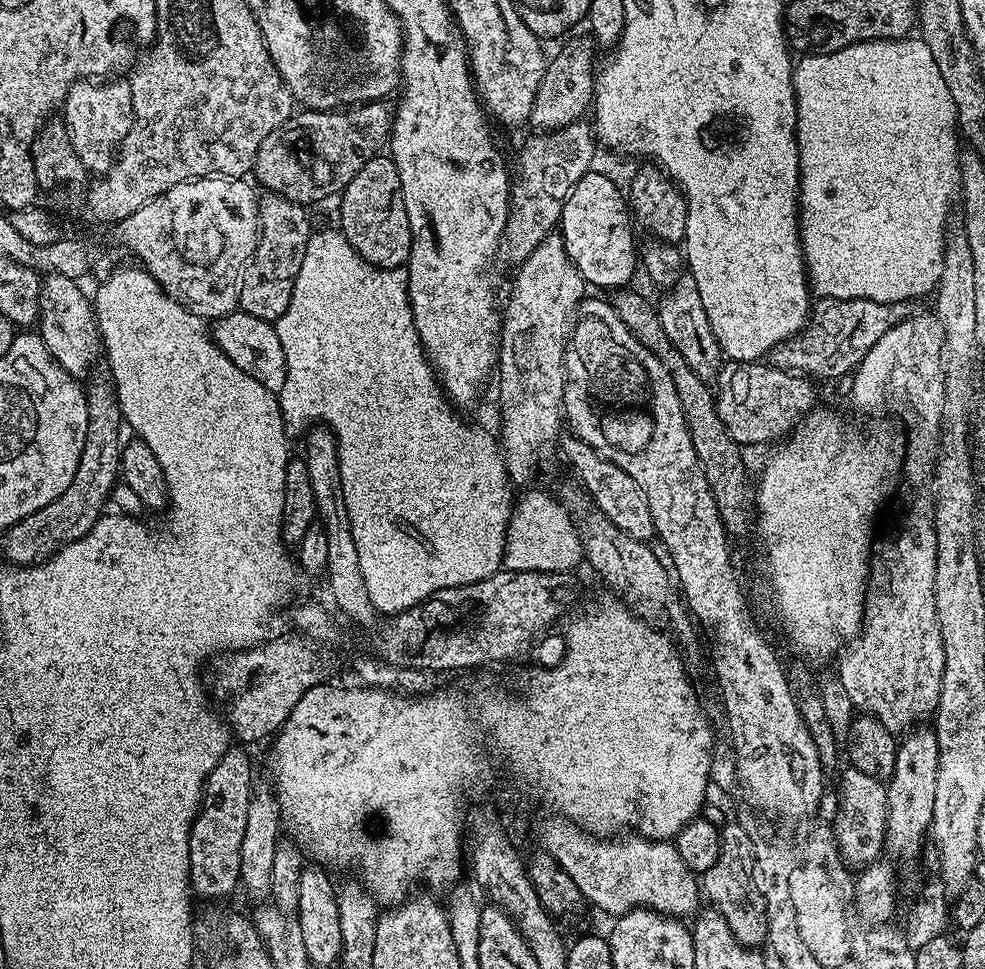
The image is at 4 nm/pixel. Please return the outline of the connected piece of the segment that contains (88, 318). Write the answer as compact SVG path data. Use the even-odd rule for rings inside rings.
M49 272L40 285L40 315L38 335L50 350L52 359L71 376L84 378L91 373L96 359L101 359L99 329L93 301L79 288L76 280L66 278L60 272Z

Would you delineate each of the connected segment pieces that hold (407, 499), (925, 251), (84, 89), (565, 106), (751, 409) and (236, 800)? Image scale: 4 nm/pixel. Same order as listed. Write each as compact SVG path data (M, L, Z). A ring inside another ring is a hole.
M335 227L324 228L321 230L313 231L312 237L306 242L306 254L302 258L302 270L298 270L298 278L294 278L294 294L290 294L290 306L286 306L286 314L282 314L275 320L276 326L276 339L275 343L282 350L282 354L286 358L286 382L284 389L278 393L279 399L288 400L292 395L296 395L300 399L300 408L304 412L308 412L308 416L312 422L319 421L321 425L331 428L333 434L336 436L336 449L338 450L338 458L340 459L340 481L342 482L342 490L344 491L344 505L348 511L348 518L350 526L352 527L352 534L354 542L358 546L358 562L362 568L364 581L366 582L366 590L370 596L370 602L375 604L377 609L388 611L388 614L395 614L404 612L408 608L415 608L417 604L421 604L423 600L429 600L438 590L446 590L454 586L466 586L478 582L482 578L490 578L495 572L501 571L504 560L504 543L508 540L508 519L513 519L514 516L514 496L512 500L513 489L510 487L508 479L507 468L500 466L496 468L492 464L488 464L488 452L484 448L497 447L498 440L495 435L492 436L488 432L483 432L480 428L471 428L464 420L459 420L457 409L453 407L447 396L437 394L432 400L432 408L427 408L428 400L424 396L420 396L420 388L429 388L432 392L439 393L441 391L440 381L436 379L436 373L431 364L428 363L425 355L424 348L420 344L420 335L414 326L414 318L412 317L412 307L408 301L408 269L401 266L398 268L375 268L370 262L366 262L354 250L354 246L350 246L350 242L346 242L344 235L339 232Z
M905 38L903 40L867 40L861 44L851 44L845 48L827 50L821 56L804 56L795 61L792 74L792 85L796 91L796 145L798 146L798 158L800 159L800 194L798 207L800 210L800 245L804 251L804 266L808 274L809 289L817 297L829 296L830 298L842 298L843 300L869 300L878 304L908 304L919 296L935 293L936 285L942 278L942 266L944 265L944 238L948 224L948 203L957 195L960 188L959 166L956 164L958 149L957 115L954 99L950 96L950 90L946 88L941 71L938 70L934 57L930 54L930 48L921 38Z
M92 78L76 81L70 86L62 105L62 119L68 127L68 137L78 154L80 161L84 163L89 173L107 174L118 155L120 143L126 138L126 134L132 129L132 85L124 78L108 78L103 82L97 82Z
M573 35L569 44L564 44L560 48L560 53L556 57L547 61L542 82L538 86L538 94L534 98L532 113L528 119L528 124L533 129L543 130L551 134L558 128L565 128L568 124L581 119L585 115L584 110L593 103L596 90L596 73L598 64L592 61L592 48L594 44L587 35Z
M725 359L714 377L718 418L722 418L722 426L726 426L730 438L734 438L738 445L768 444L776 439L779 441L787 437L817 407L815 386L809 377L784 372L767 362Z
M229 750L210 770L204 780L204 796L200 800L200 811L197 812L190 830L190 874L188 882L193 893L204 900L220 900L231 894L240 884L240 859L242 858L242 838L246 835L246 814L254 795L252 788L252 760L244 752Z

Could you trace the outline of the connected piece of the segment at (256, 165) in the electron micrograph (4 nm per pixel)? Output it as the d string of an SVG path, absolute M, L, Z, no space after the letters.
M376 100L344 111L300 110L282 122L274 134L266 134L252 164L255 183L261 189L277 192L282 198L305 206L343 193L354 174L358 174L370 158L385 151L392 134L394 108L391 103Z

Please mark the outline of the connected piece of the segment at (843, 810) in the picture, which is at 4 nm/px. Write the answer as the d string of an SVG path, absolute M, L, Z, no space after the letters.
M851 766L845 767L840 776L840 789L836 792L836 817L830 820L832 835L845 864L852 870L863 870L881 859L880 852L885 851L884 834L886 832L886 814L888 813L888 789L885 781L875 780L862 774L862 770Z

